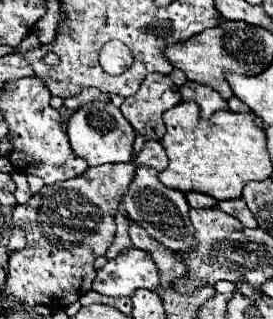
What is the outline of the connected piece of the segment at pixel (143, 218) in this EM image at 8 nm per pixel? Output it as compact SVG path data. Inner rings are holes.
M146 141L144 149L140 151L140 155L136 155L136 177L130 183L130 189L126 191L122 203L128 211L128 217L132 221L136 221L140 227L144 227L156 241L160 241L162 245L166 245L172 251L192 251L192 247L196 247L196 239L192 237L192 225L190 225L190 217L188 217L188 201L184 197L182 191L176 189L168 189L158 181L158 173L164 171L164 167L168 167L168 157L164 153L164 147L160 145L160 141Z

